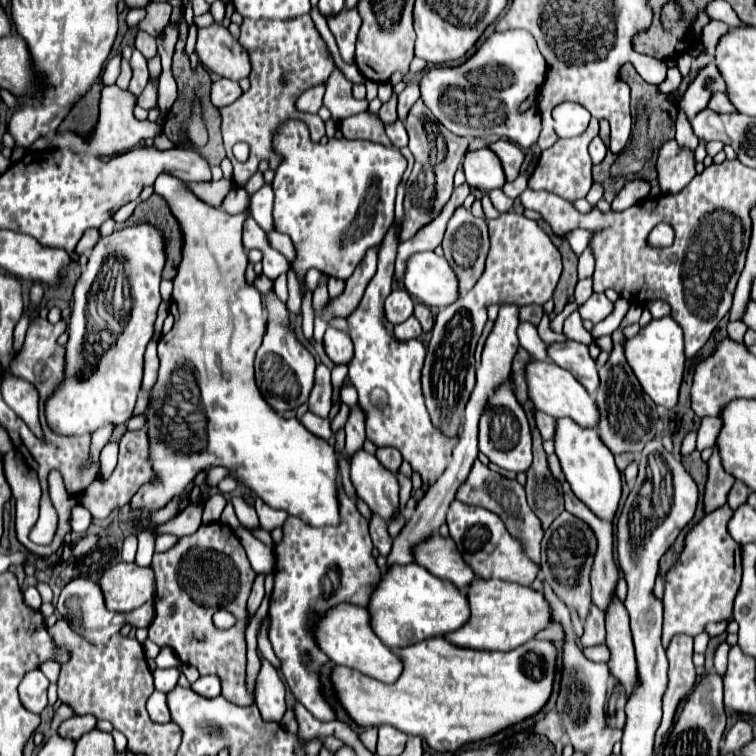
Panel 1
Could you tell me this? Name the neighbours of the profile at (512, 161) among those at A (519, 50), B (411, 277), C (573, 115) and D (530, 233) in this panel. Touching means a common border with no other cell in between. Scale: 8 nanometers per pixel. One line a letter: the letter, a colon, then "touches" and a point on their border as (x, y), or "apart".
A: touches (514, 144)
B: apart
C: apart
D: apart

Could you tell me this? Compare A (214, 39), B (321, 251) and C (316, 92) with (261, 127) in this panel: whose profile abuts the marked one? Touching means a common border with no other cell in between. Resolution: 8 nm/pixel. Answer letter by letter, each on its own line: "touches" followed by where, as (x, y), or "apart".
A: touches (247, 55)
B: touches (277, 128)
C: touches (301, 94)

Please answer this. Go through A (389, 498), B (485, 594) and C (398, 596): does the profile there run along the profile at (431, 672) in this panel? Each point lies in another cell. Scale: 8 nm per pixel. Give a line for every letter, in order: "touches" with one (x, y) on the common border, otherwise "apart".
A: apart
B: touches (486, 649)
C: touches (420, 641)

